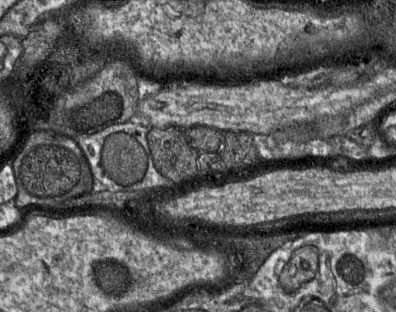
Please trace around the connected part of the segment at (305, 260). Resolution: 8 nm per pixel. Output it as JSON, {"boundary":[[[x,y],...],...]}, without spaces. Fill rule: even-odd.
{"boundary":[[[304,245],[295,250],[279,275],[279,282],[287,292],[296,291],[313,279],[319,267],[319,255],[315,246]]]}

